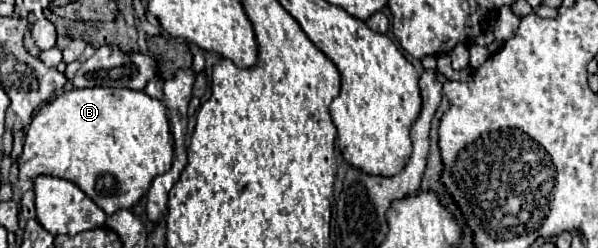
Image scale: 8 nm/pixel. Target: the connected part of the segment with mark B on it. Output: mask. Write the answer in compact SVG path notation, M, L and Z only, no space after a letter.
M92 87L72 89L52 101L48 101L32 119L26 129L24 149L18 157L20 179L36 179L40 175L52 175L76 183L106 215L118 209L130 209L148 191L150 181L158 173L170 169L174 157L172 133L168 125L168 113L162 101L148 97L142 91Z

